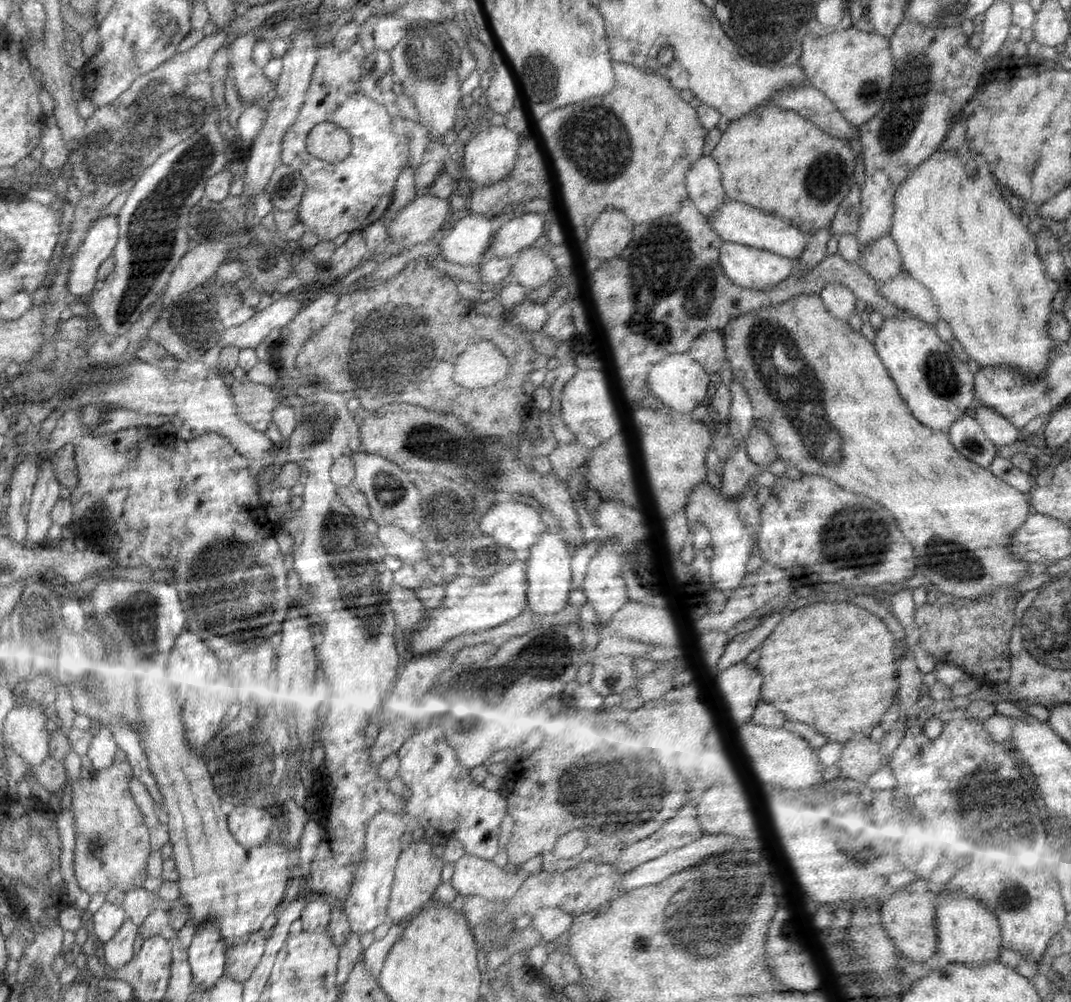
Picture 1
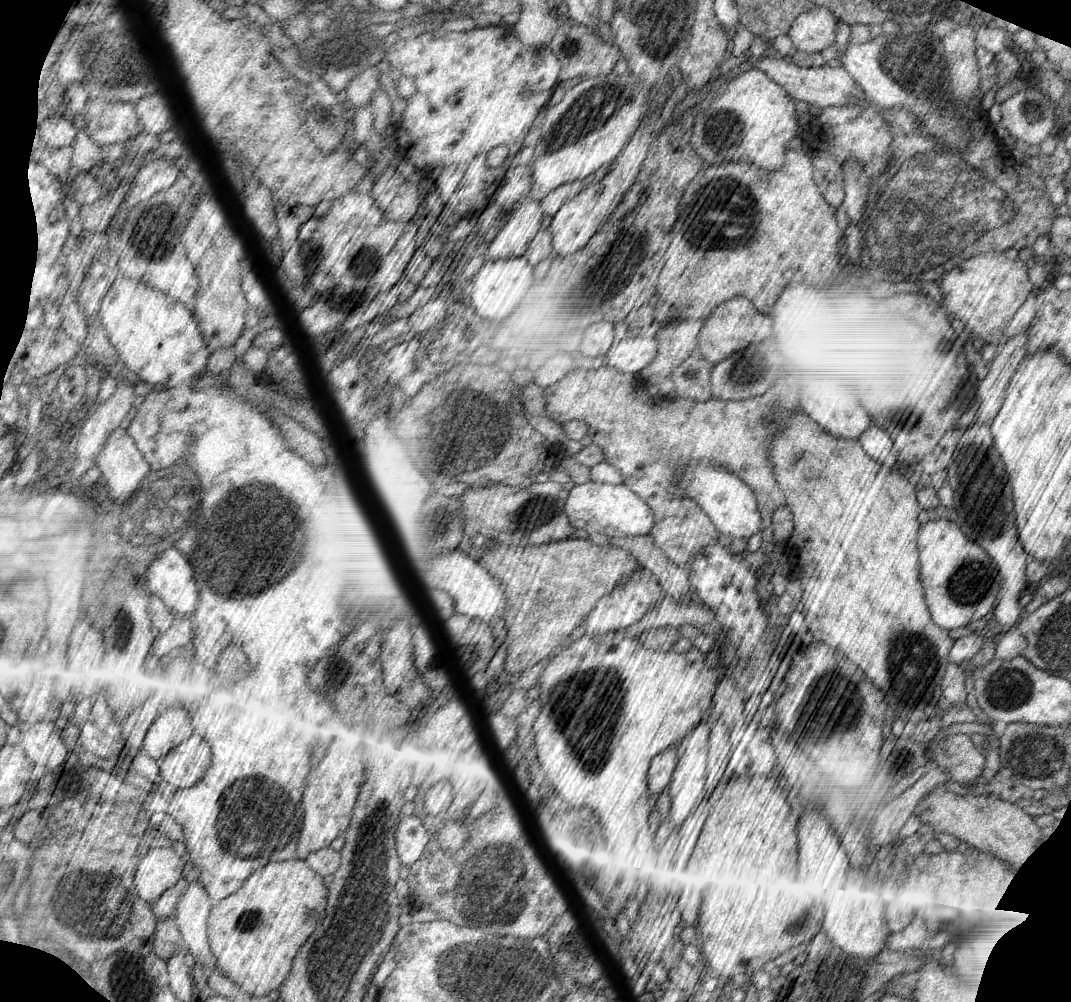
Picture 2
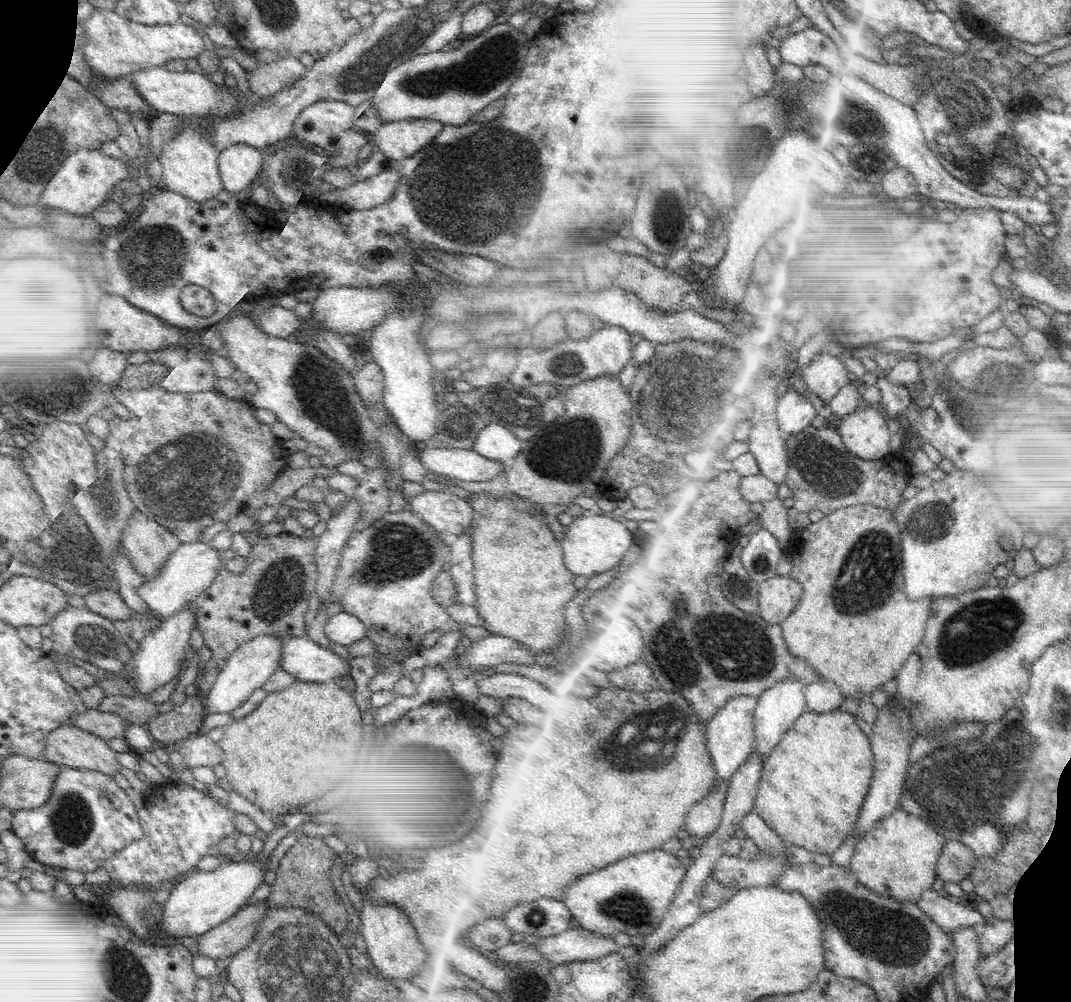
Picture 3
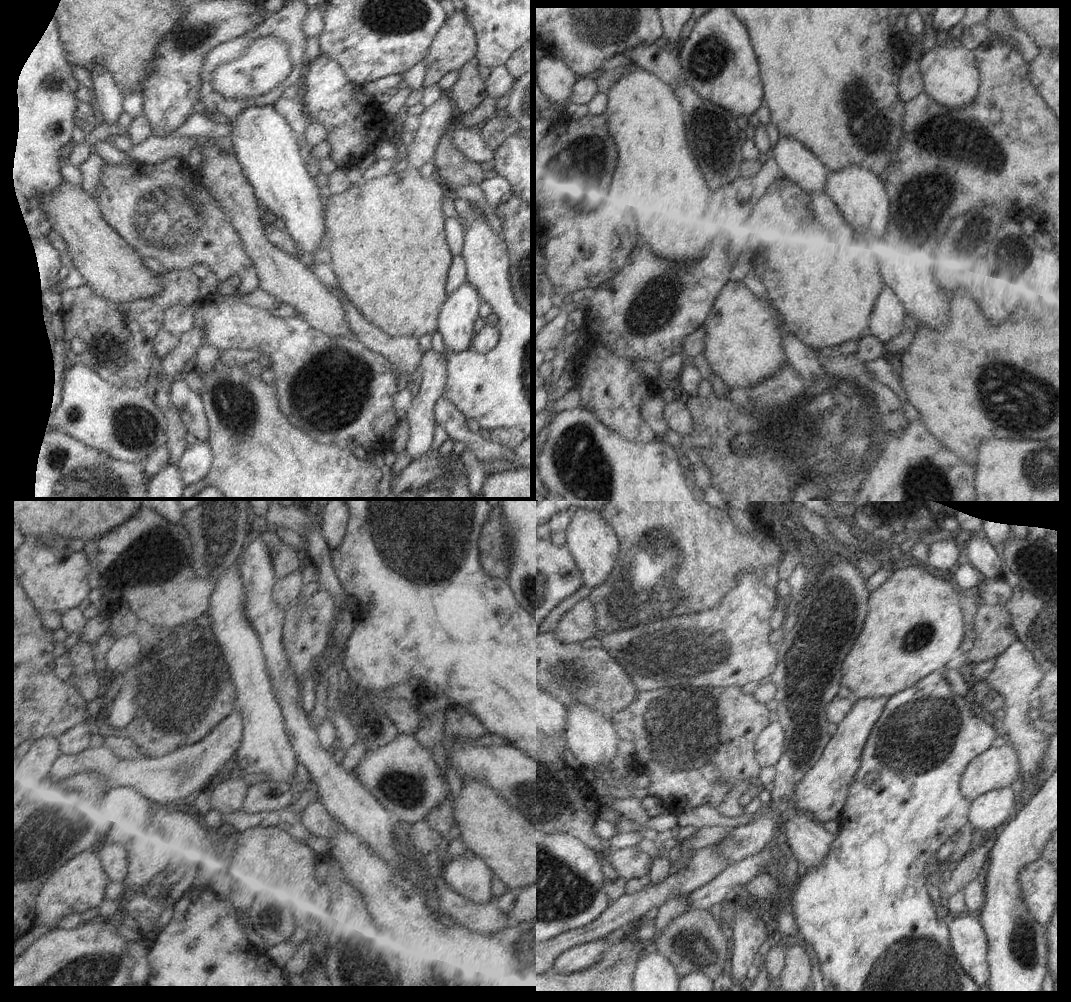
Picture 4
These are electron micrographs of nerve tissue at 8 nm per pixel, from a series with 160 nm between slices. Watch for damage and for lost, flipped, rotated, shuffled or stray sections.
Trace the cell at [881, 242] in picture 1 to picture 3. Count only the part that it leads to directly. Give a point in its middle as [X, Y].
[772, 856]

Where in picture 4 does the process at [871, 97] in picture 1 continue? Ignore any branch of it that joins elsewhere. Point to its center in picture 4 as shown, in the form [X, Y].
[743, 344]

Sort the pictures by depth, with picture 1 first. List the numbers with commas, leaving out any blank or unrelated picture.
1, 3, 4, 2

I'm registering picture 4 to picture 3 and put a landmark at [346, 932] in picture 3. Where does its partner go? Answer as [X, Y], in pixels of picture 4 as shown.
[212, 275]

